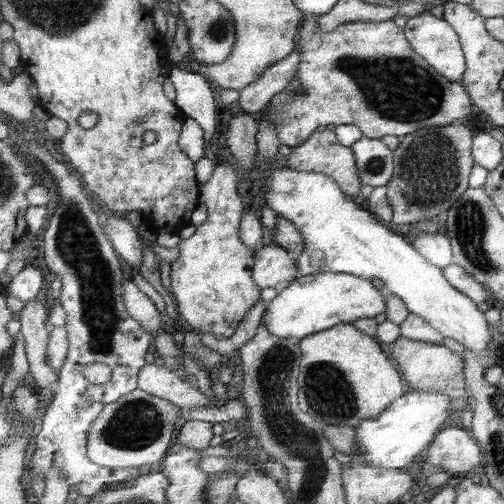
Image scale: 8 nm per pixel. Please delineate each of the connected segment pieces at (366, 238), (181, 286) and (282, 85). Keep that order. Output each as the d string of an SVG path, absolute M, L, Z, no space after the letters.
M289 166L275 168L275 170L271 170L271 174L267 178L265 192L267 192L269 208L275 210L281 218L291 220L303 232L307 250L301 254L301 258L297 258L301 276L339 272L339 274L355 274L355 276L369 278L369 280L381 278L385 282L385 290L389 290L391 294L397 294L399 298L403 298L407 302L411 314L421 316L433 328L437 328L437 332L445 334L445 338L459 342L465 350L473 350L475 354L479 354L483 358L489 356L489 348L493 342L493 326L489 326L485 314L477 308L477 302L473 302L473 298L469 298L465 292L457 290L445 276L445 270L431 264L425 256L421 256L421 252L417 252L417 248L413 244L409 244L405 236L391 232L389 228L385 230L385 226L381 224L381 220L377 220L377 216L361 210L355 202L351 202L347 198L347 194L341 192L341 188L337 186L337 182L333 178L329 178L325 174L299 172Z
M217 162L213 178L211 178L207 184L201 184L201 204L207 206L207 210L209 210L209 220L203 222L201 226L197 226L195 234L193 234L189 240L183 240L183 242L181 242L181 246L179 246L179 256L177 256L177 260L171 264L171 288L173 288L173 294L175 294L177 302L179 302L179 312L181 312L181 316L185 318L185 322L191 324L191 328L195 328L195 332L199 332L199 334L203 334L203 332L215 332L219 338L233 338L233 336L237 334L237 330L239 330L239 324L241 324L241 322L247 318L247 314L257 306L257 302L261 302L261 290L259 290L257 282L253 280L253 276L255 276L255 266L257 266L257 252L251 252L251 250L245 246L245 240L241 240L241 220L243 220L245 208L243 208L243 200L241 200L241 190L237 190L237 186L239 186L239 178L237 178L237 176L239 176L237 170L233 170L227 162L225 162L225 164Z
M295 50L285 62L279 62L277 66L269 68L257 82L241 90L237 100L241 114L251 116L261 114L271 104L271 100L289 86L291 78L297 76L299 66L301 66L301 52Z

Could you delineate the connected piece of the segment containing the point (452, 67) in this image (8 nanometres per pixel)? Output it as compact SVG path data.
M425 12L407 20L405 34L417 54L421 54L449 80L461 82L465 74L465 52L461 48L461 36L451 22Z

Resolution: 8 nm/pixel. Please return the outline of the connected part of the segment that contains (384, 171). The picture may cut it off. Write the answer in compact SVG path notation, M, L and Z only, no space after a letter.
M365 136L353 146L353 150L357 154L357 166L363 186L379 188L387 186L393 180L393 174L397 170L395 150L391 150L383 140Z

